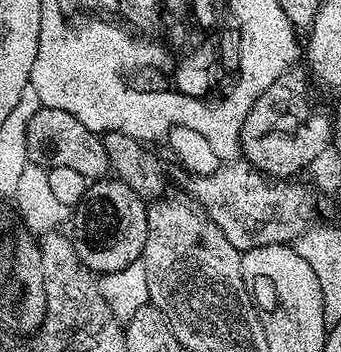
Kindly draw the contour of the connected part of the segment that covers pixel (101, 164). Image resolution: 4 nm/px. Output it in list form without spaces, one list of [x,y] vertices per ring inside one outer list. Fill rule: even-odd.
[[[37,106],[29,114],[26,149],[29,164],[44,168],[74,169],[89,181],[105,178],[110,171],[103,138],[97,132],[86,129],[86,125],[78,121],[78,117],[62,113],[62,109]]]

